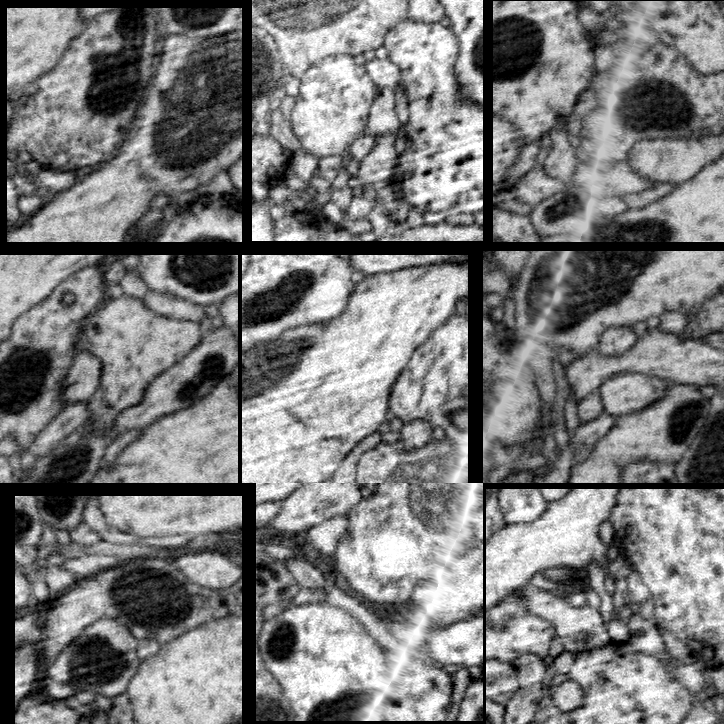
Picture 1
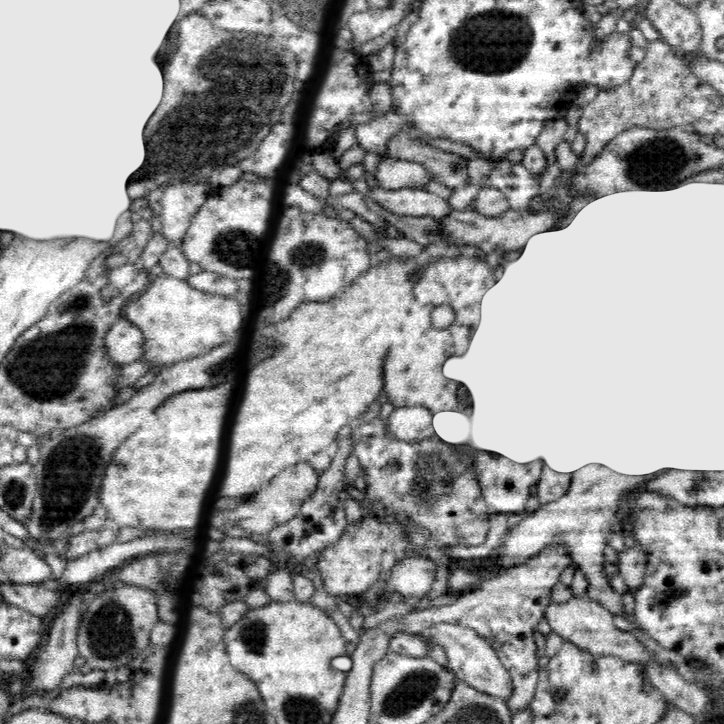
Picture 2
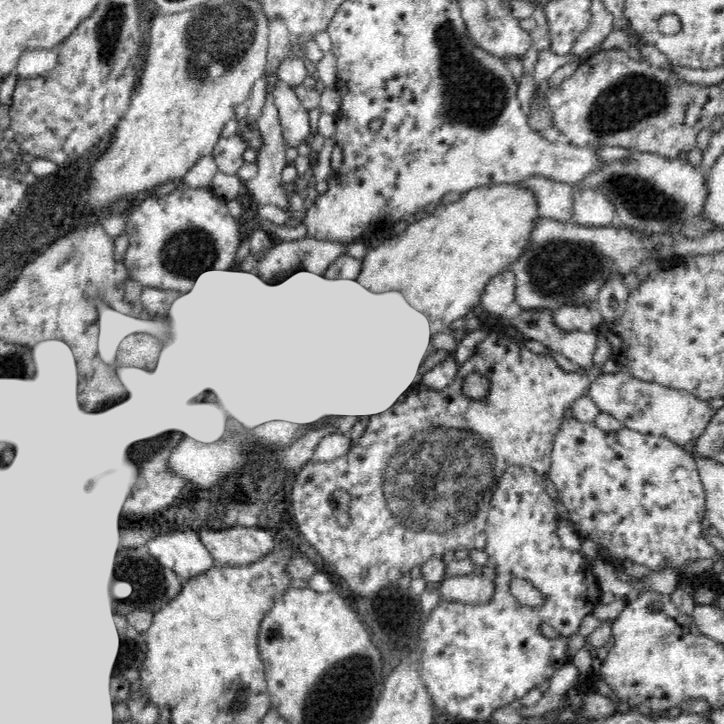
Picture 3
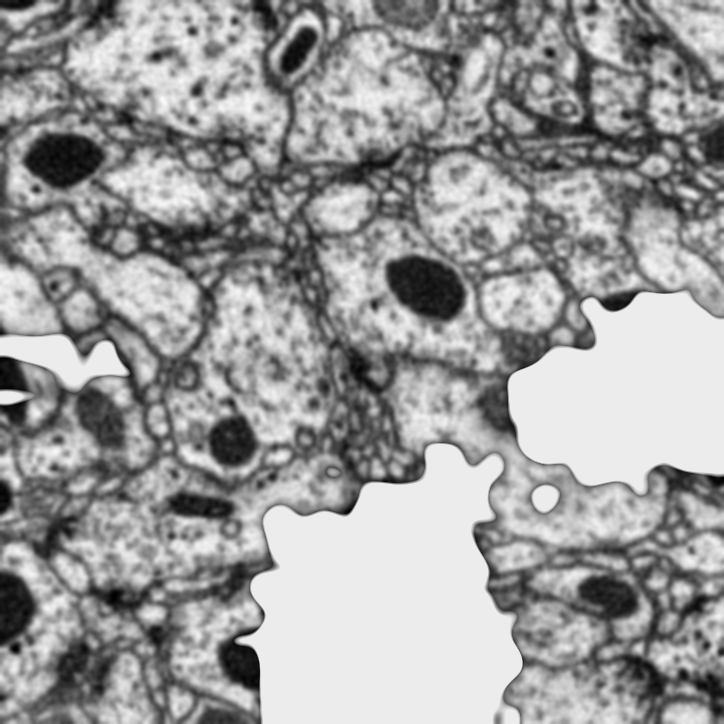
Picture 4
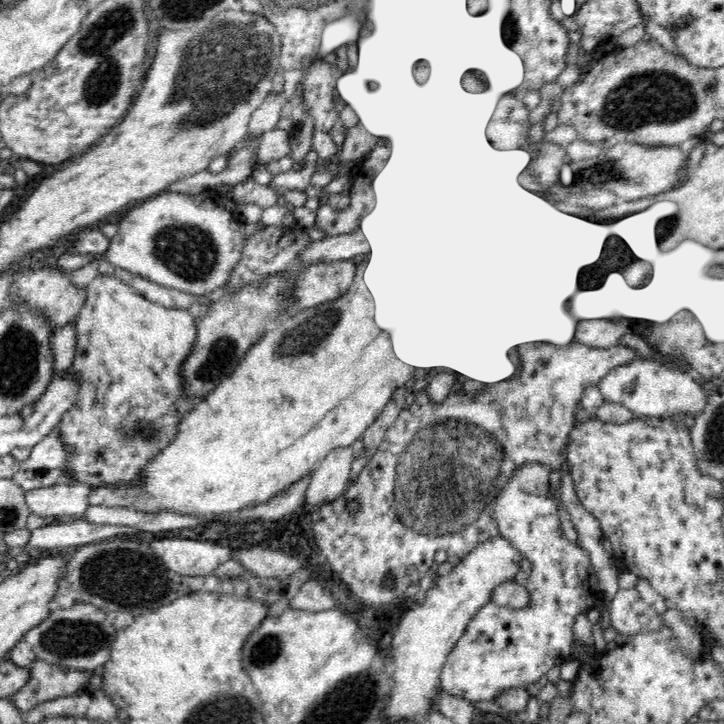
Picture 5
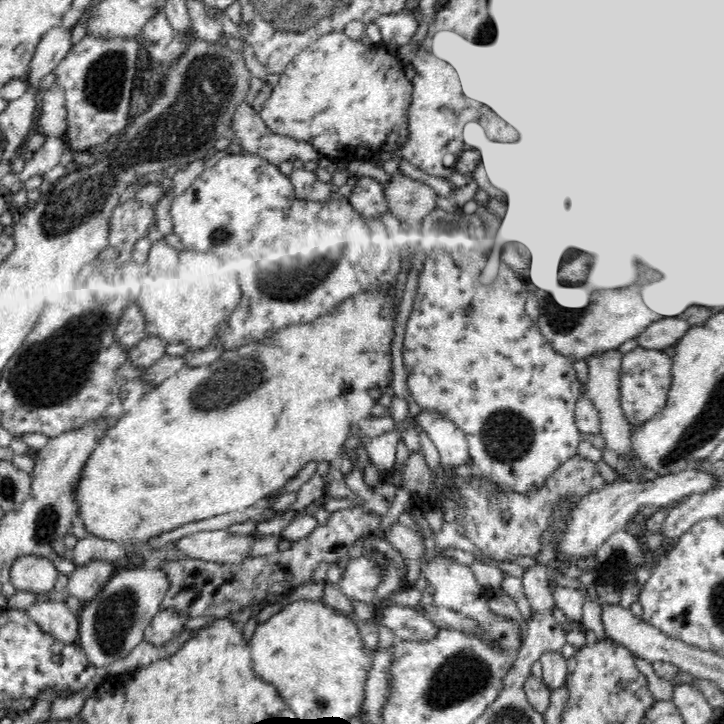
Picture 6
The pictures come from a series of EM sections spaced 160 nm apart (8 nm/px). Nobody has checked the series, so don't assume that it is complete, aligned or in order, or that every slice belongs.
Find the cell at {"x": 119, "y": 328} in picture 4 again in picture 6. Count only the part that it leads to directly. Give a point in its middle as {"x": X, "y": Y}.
{"x": 603, "y": 388}

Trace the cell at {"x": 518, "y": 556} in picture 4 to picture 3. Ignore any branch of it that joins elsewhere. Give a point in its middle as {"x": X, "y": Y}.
{"x": 185, "y": 554}

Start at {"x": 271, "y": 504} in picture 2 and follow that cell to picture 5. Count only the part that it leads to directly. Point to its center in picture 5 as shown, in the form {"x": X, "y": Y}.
{"x": 329, "y": 480}

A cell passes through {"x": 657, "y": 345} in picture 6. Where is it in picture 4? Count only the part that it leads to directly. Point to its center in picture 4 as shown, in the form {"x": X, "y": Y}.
{"x": 78, "y": 310}

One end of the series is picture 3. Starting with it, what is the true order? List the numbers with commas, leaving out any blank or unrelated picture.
3, 5, 1, 2, 6, 4

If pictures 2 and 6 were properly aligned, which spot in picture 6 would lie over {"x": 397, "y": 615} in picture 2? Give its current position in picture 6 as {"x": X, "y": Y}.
{"x": 427, "y": 617}

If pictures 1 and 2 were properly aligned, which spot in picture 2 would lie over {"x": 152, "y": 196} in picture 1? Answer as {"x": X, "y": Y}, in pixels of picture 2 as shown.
{"x": 165, "y": 185}

